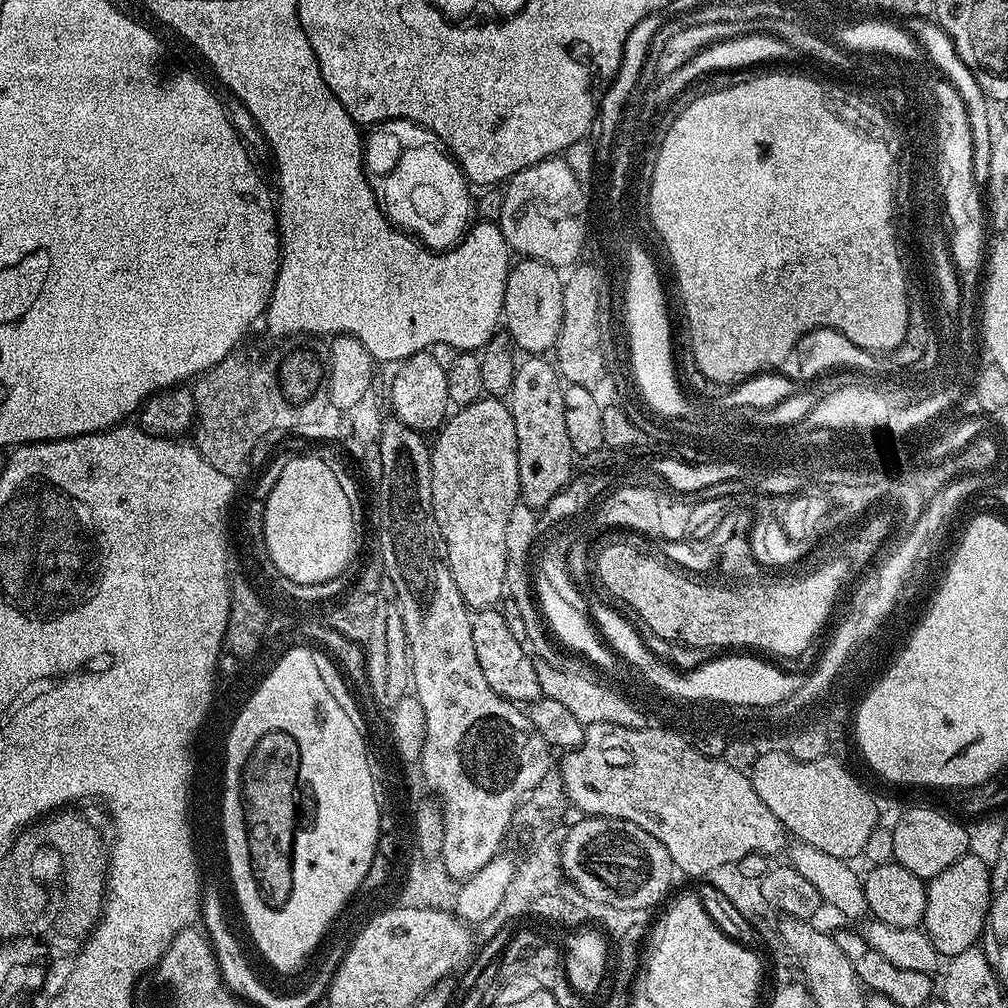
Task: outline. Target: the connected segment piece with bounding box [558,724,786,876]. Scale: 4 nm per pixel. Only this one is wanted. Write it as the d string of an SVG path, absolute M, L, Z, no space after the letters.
M589 724L584 730L584 741L578 747L565 751L563 756L564 761L560 765L558 764L558 771L560 780L564 783L564 792L568 795L569 805L573 809L577 808L585 817L605 816L615 820L634 822L634 826L642 826L642 830L646 830L646 834L654 834L654 838L658 838L658 842L662 842L662 846L666 846L673 865L679 871L681 868L688 876L704 876L707 872L716 872L719 868L726 867L727 864L739 865L740 860L746 858L746 854L751 852L773 854L772 852L781 851L780 853L783 853L785 851L785 830L778 822L778 818L774 818L774 814L770 814L770 810L766 810L762 798L758 798L758 794L754 794L751 779L743 771L734 766L728 766L723 760L716 760L714 756L690 752L686 740L677 735L669 735L667 729L632 729L613 724Z

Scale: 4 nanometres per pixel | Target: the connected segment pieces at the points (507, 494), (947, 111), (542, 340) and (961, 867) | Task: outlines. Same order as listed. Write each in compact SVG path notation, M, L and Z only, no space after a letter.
M481 398L470 406L453 411L449 415L446 423L439 429L435 437L436 445L431 445L432 453L432 509L436 525L440 531L443 551L446 553L448 561L448 572L454 578L454 586L458 586L458 594L462 594L464 603L469 609L479 610L481 608L490 608L499 605L499 600L506 596L506 530L513 519L511 508L518 500L518 482L520 481L520 468L518 456L518 434L514 430L514 418L512 409L500 398Z
M941 85L936 90L940 110L940 157L941 180L944 182L945 196L948 198L948 210L951 217L946 224L950 253L950 268L957 281L969 280L981 283L986 267L986 204L982 197L982 188L976 185L976 144L967 114L967 106L952 85Z
M520 258L509 267L502 324L508 335L511 336L513 345L521 353L524 351L524 354L544 354L547 353L547 348L548 351L555 349L558 330L562 326L562 290L563 282L560 280L558 272L549 264Z
M963 856L958 858L958 862L946 866L942 874L927 881L926 887L926 914L922 928L941 957L951 958L973 947L984 935L988 908L992 902L990 866L981 858Z

